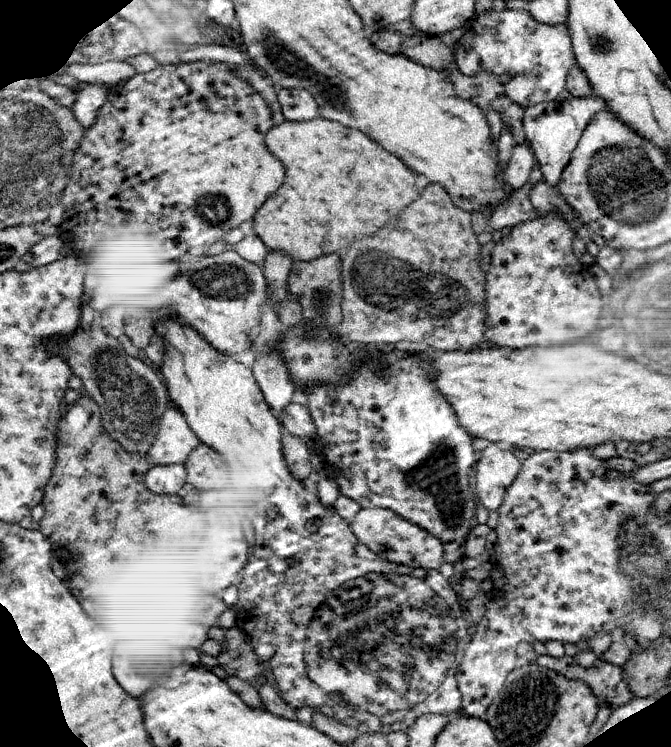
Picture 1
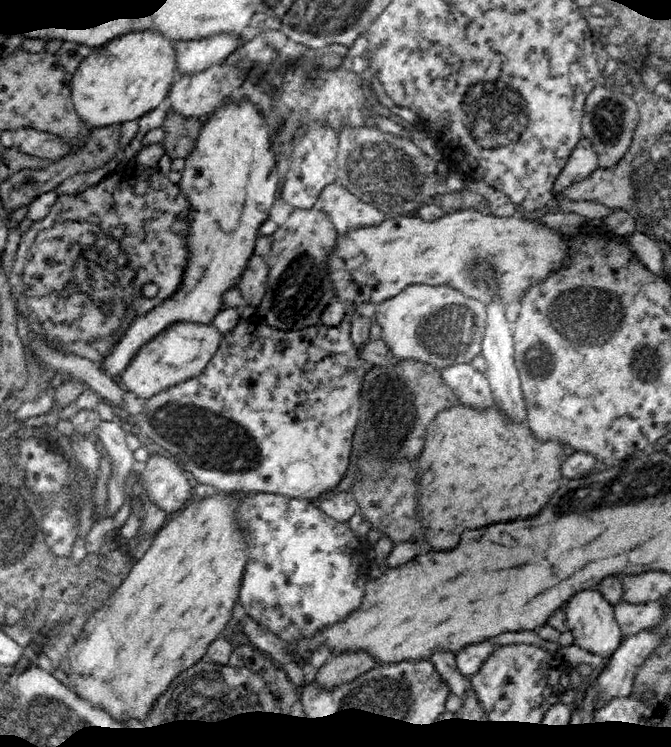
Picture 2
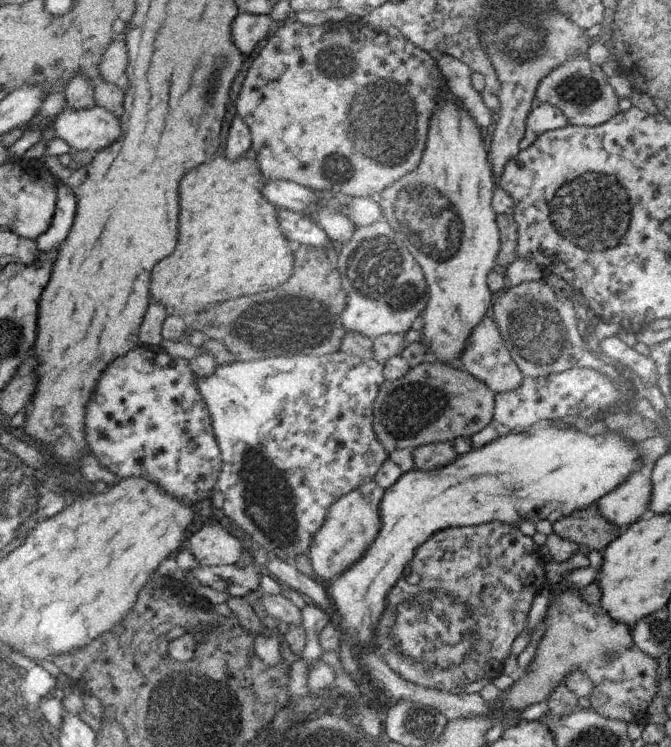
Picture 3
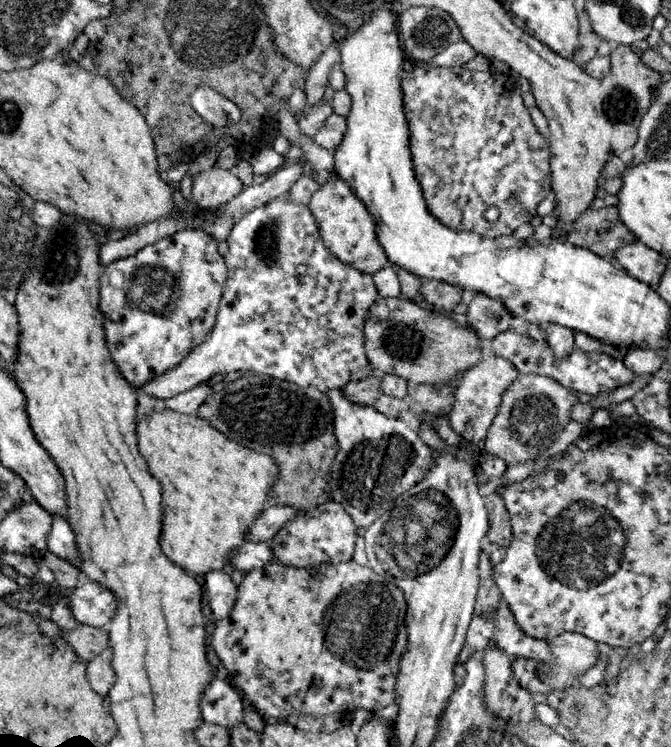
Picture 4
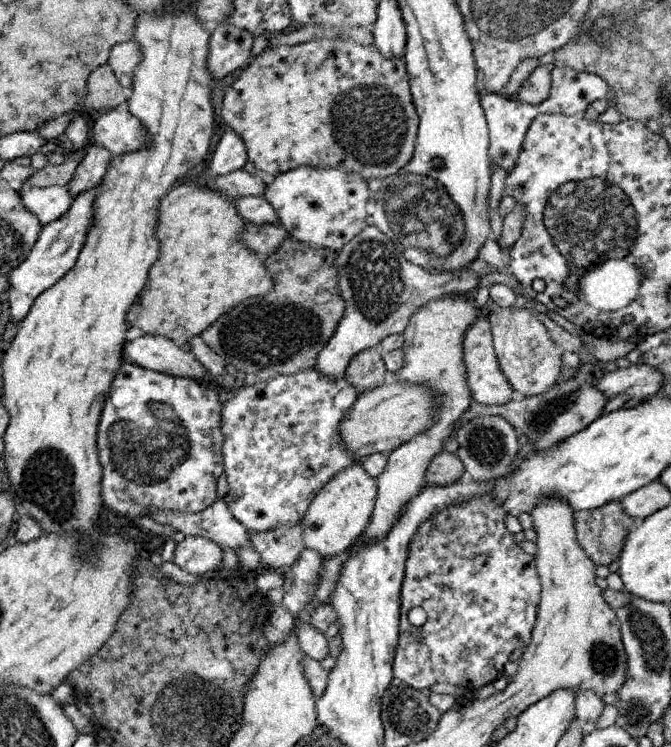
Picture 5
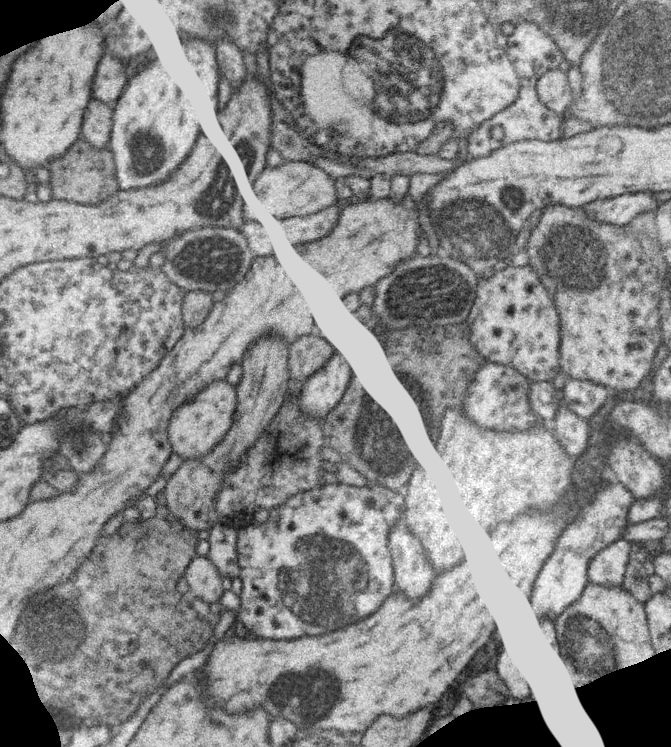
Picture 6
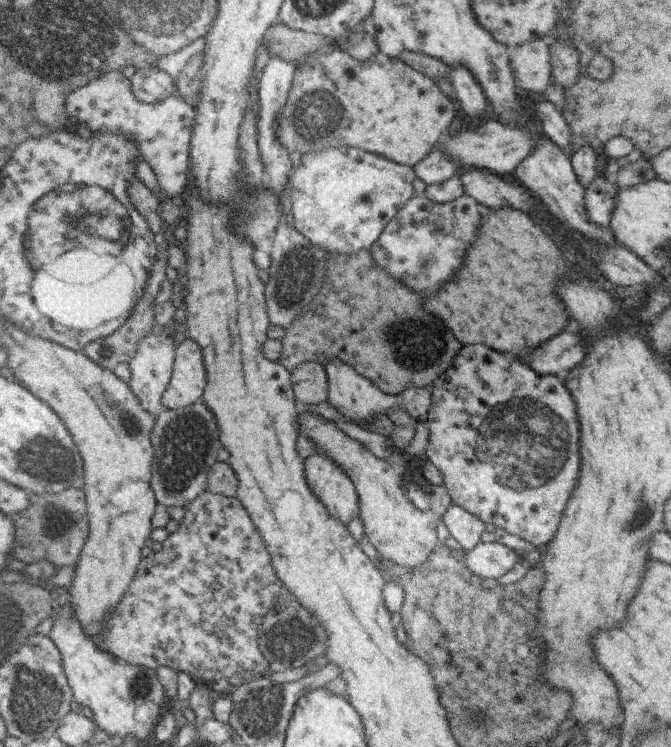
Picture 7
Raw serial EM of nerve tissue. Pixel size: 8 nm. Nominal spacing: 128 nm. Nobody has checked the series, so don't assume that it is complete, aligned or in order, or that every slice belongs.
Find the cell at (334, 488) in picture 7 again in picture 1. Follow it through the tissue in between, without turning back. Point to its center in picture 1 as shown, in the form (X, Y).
(389, 536)

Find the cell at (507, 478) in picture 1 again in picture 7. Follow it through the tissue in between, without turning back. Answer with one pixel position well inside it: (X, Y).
(490, 560)

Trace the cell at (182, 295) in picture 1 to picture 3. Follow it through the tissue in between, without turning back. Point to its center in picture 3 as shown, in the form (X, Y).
(386, 289)

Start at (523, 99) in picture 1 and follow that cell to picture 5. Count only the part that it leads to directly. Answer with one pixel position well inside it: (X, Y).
(50, 204)

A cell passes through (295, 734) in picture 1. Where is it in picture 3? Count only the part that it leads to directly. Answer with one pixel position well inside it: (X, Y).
(643, 566)

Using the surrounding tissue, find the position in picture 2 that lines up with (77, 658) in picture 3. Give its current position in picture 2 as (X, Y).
(55, 638)

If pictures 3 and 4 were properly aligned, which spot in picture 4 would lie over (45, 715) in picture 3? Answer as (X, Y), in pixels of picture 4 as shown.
(63, 17)

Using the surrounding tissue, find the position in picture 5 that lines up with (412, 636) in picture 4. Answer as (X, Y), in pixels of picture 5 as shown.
(427, 116)

